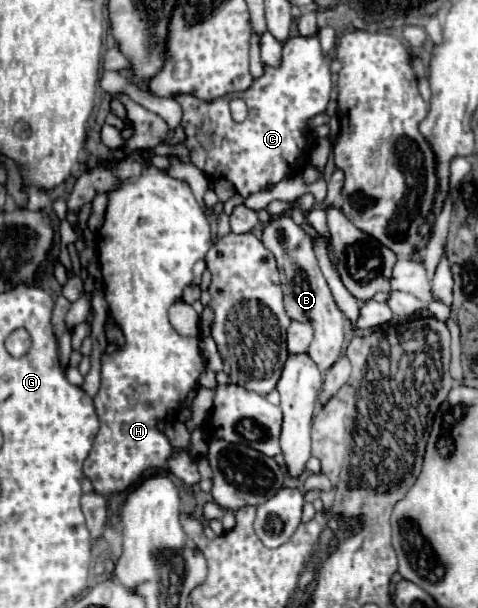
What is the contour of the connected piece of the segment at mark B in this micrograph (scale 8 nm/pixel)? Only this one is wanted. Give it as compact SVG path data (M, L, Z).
M282 215L282 217L272 219L270 223L264 225L262 243L276 257L288 317L294 319L294 321L310 321L310 325L314 329L314 339L310 343L308 357L324 373L336 363L336 359L342 353L346 315L338 309L338 305L332 299L330 287L326 285L326 279L324 279L322 271L320 271L320 265L318 265L318 259L312 251L312 239L302 231L300 225L296 225L292 221L292 217Z

